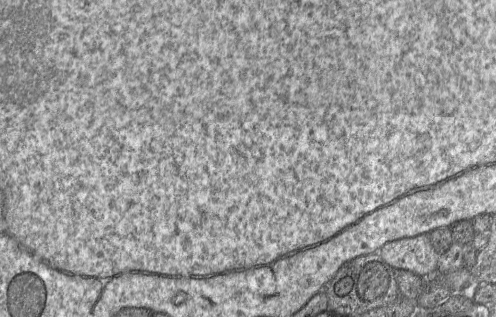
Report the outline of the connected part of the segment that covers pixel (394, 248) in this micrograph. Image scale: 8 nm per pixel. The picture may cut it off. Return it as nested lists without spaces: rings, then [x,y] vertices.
[[[428,234],[387,242],[378,254],[392,268],[408,270],[419,276],[434,275],[440,256]]]

